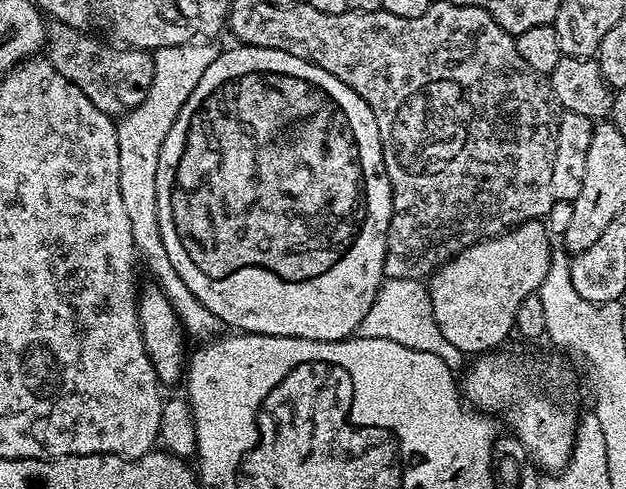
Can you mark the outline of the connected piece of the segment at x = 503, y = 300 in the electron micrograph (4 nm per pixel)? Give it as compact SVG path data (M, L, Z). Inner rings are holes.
M540 220L528 221L497 237L476 241L445 262L428 278L431 311L439 331L463 355L485 355L497 351L515 329L515 315L523 299L540 290L549 270L554 246Z

